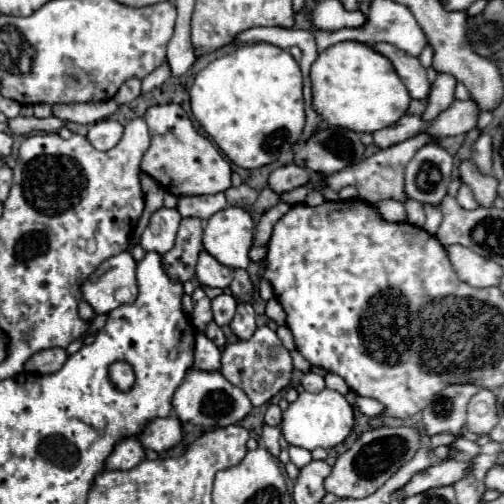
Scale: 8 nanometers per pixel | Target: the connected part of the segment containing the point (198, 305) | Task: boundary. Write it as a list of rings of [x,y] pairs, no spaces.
[[[197,285],[193,291],[193,325],[197,327],[199,333],[205,333],[209,321],[213,321],[213,313],[211,313],[211,299],[205,295],[205,291]]]

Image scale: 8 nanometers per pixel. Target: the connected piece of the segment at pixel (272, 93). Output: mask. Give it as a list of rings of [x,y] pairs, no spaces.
[[[251,43],[237,47],[235,51],[213,59],[201,69],[191,87],[191,109],[201,127],[213,137],[219,149],[243,169],[257,169],[275,163],[283,155],[289,155],[293,145],[301,139],[305,125],[305,101],[303,101],[303,75],[287,49],[271,43]]]

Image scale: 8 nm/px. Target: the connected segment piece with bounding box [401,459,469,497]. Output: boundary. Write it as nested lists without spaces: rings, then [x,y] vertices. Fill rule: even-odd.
[[[445,459],[429,469],[423,469],[419,473],[415,473],[405,487],[401,489],[405,493],[405,497],[423,493],[427,489],[433,487],[441,487],[441,485],[451,485],[457,479],[461,479],[461,475],[465,475],[465,471],[469,471],[469,461],[455,461],[455,459]]]

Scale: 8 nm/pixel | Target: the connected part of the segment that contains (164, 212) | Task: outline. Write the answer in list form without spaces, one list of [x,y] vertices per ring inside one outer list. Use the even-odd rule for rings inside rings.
[[[161,207],[151,215],[151,221],[147,229],[141,233],[139,245],[145,251],[157,251],[167,253],[175,245],[175,235],[181,223],[181,215],[177,209]]]

